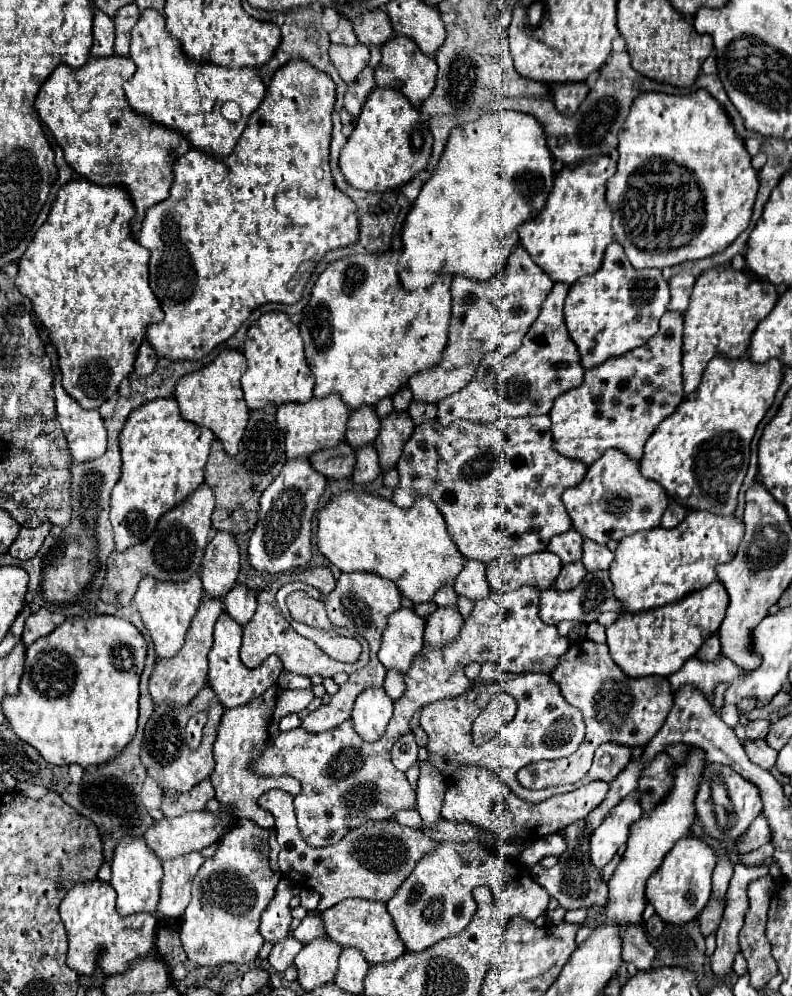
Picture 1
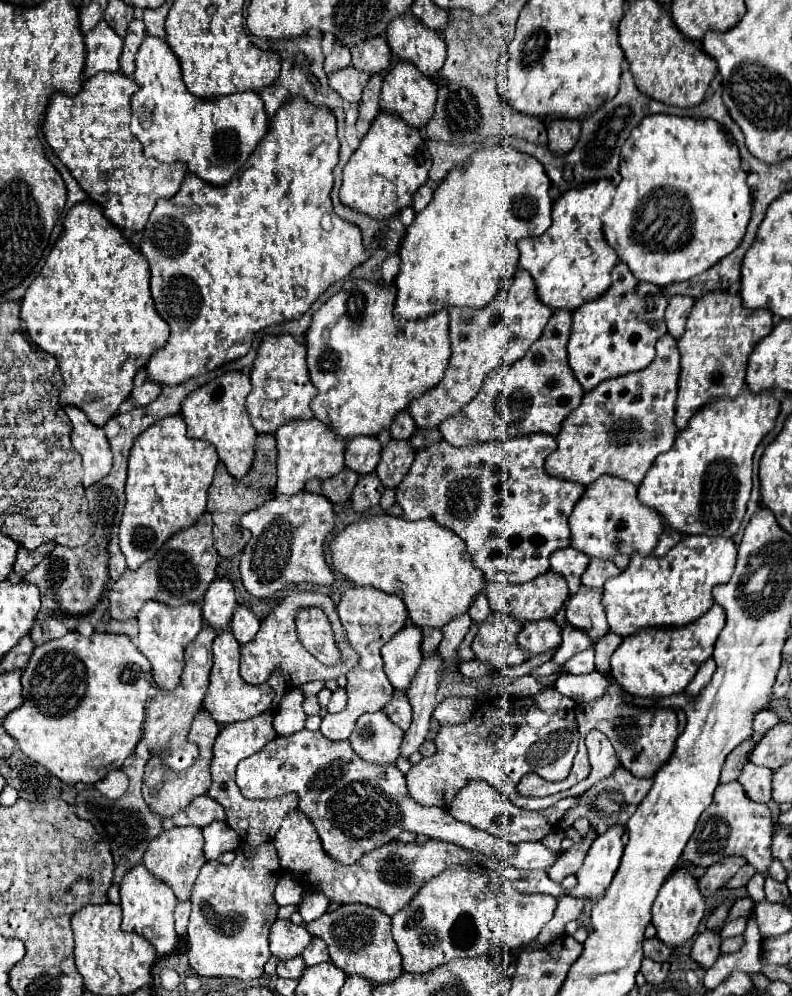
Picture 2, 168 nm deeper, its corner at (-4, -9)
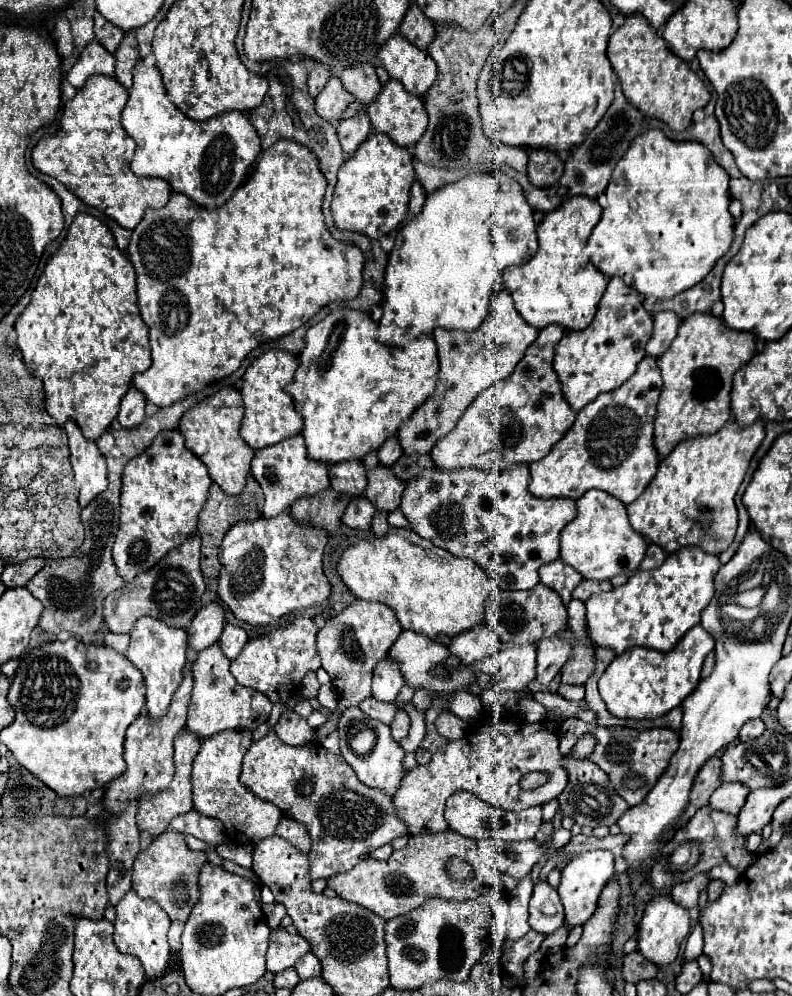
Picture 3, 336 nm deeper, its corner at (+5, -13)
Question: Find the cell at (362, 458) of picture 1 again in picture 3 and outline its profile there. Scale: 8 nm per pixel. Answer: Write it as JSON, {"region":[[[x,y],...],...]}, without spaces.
{"region":[[[355,496],[355,498],[349,502],[349,506],[347,506],[341,522],[343,522],[345,526],[349,526],[349,528],[367,530],[367,528],[371,526],[373,514],[375,514],[373,504],[369,504],[369,500],[365,500],[365,496]]]}

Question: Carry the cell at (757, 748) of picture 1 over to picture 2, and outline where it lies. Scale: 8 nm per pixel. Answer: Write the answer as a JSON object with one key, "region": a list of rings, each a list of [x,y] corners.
{"region":[[[748,762],[736,780],[740,782],[740,786],[744,788],[744,794],[752,802],[768,802],[770,800],[772,772],[768,768],[762,768],[762,766]]]}

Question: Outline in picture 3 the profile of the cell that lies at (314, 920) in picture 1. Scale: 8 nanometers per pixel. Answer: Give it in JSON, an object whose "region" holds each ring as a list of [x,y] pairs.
{"region":[[[307,952],[305,956],[301,956],[301,960],[295,964],[295,970],[297,970],[301,980],[321,976],[321,964],[313,952]]]}

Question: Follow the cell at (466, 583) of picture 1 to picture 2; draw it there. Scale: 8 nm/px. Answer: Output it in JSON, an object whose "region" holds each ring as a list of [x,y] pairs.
{"region":[[[480,594],[480,596],[474,600],[474,604],[470,606],[468,614],[470,614],[472,622],[476,622],[476,624],[482,624],[482,622],[492,614],[492,610],[490,610],[488,600],[486,600],[486,596],[484,596],[484,594]]]}

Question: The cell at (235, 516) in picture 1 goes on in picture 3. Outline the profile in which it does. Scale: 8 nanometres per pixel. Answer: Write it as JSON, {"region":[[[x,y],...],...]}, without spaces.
{"region":[[[253,474],[247,476],[245,490],[241,494],[237,494],[237,496],[227,496],[215,482],[211,484],[207,502],[205,502],[205,506],[203,506],[201,514],[199,514],[199,520],[197,520],[197,534],[203,540],[203,546],[201,546],[201,570],[203,570],[205,576],[209,576],[209,578],[219,576],[219,570],[221,570],[221,562],[219,562],[221,540],[227,534],[227,530],[233,524],[241,522],[241,520],[257,520],[261,516],[261,508],[263,508],[263,492],[261,492],[261,486],[253,480]]]}

